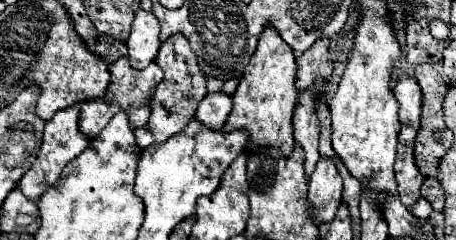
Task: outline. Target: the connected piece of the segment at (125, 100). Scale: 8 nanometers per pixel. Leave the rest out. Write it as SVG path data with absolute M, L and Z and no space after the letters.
M125 56L113 62L109 66L109 72L111 72L111 80L109 80L107 96L103 100L107 104L125 110L129 116L129 126L133 130L145 126L151 114L149 102L155 94L157 84L163 78L161 68L155 66L153 62L151 66L139 72L129 66L129 58Z

